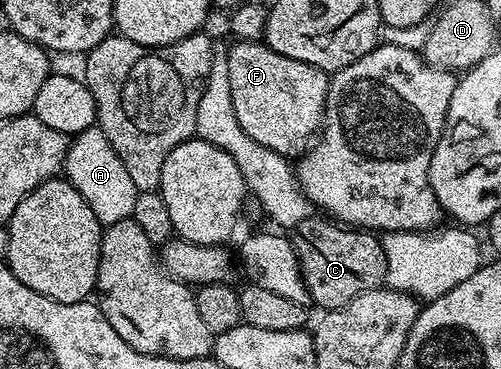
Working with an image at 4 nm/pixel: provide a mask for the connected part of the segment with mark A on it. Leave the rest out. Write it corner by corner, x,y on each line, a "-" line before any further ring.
96,125
85,129
76,135
69,145
65,155
64,175
83,195
92,213
103,226
128,220
132,217
137,197
135,182
128,176
126,166
116,154
114,148
107,142
106,135

